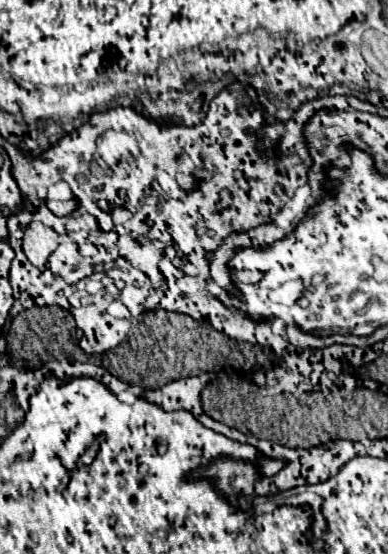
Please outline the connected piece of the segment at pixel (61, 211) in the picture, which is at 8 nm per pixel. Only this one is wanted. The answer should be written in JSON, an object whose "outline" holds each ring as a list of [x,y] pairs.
{"outline":[[[69,199],[69,201],[47,201],[47,207],[57,215],[57,217],[65,217],[69,213],[73,213],[79,207],[77,199]]]}

